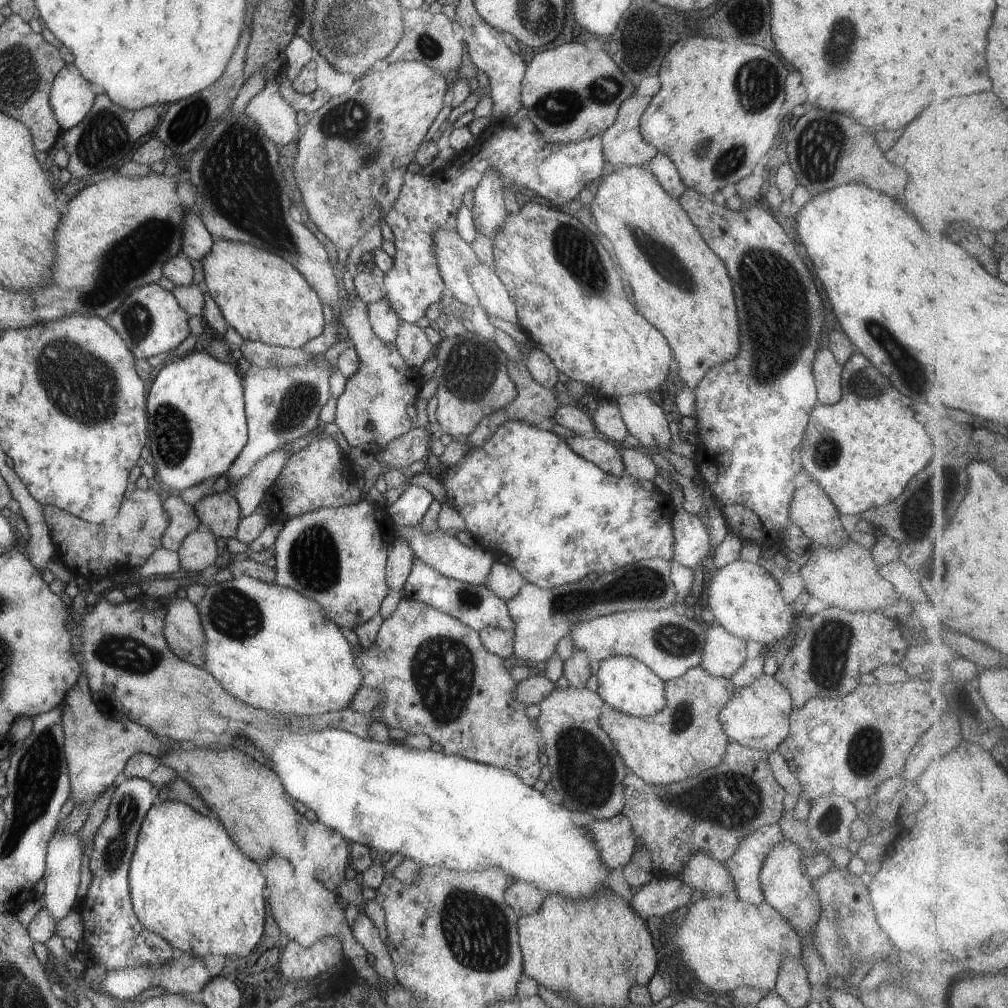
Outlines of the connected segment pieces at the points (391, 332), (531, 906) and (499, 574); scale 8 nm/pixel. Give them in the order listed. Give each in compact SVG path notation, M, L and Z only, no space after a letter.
M384 296L376 302L367 304L367 309L370 324L376 336L385 343L394 343L400 320L389 300Z
M515 880L513 883L505 892L505 901L514 912L522 917L539 911L545 899L544 892L536 885L524 881Z
M494 561L488 577L488 587L499 599L510 600L524 586L527 580L518 569L500 562Z

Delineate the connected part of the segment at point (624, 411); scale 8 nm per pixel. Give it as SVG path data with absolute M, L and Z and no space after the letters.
M646 393L621 396L616 401L629 434L638 438L643 448L669 450L672 436L668 430L668 420L658 404Z

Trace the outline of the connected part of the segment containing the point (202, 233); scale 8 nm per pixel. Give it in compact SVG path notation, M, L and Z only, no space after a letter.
M187 209L183 218L182 254L201 262L211 251L212 237L201 216L196 211Z

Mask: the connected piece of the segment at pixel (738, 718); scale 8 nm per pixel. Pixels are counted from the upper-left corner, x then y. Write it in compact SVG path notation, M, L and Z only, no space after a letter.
M763 674L752 684L735 687L733 695L719 712L719 721L730 741L745 747L773 753L789 733L792 697L773 676Z

